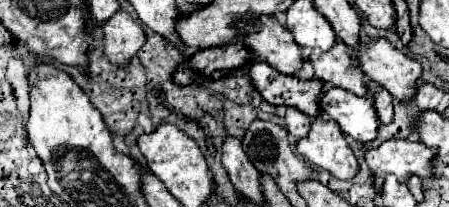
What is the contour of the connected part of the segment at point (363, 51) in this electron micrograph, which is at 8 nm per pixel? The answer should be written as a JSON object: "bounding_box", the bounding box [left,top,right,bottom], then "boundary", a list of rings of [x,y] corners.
{"bounding_box":[358,38,422,102],"boundary":[[[386,38],[364,42],[358,48],[358,62],[364,74],[382,84],[396,100],[410,102],[422,76],[422,62],[394,48]]]}

